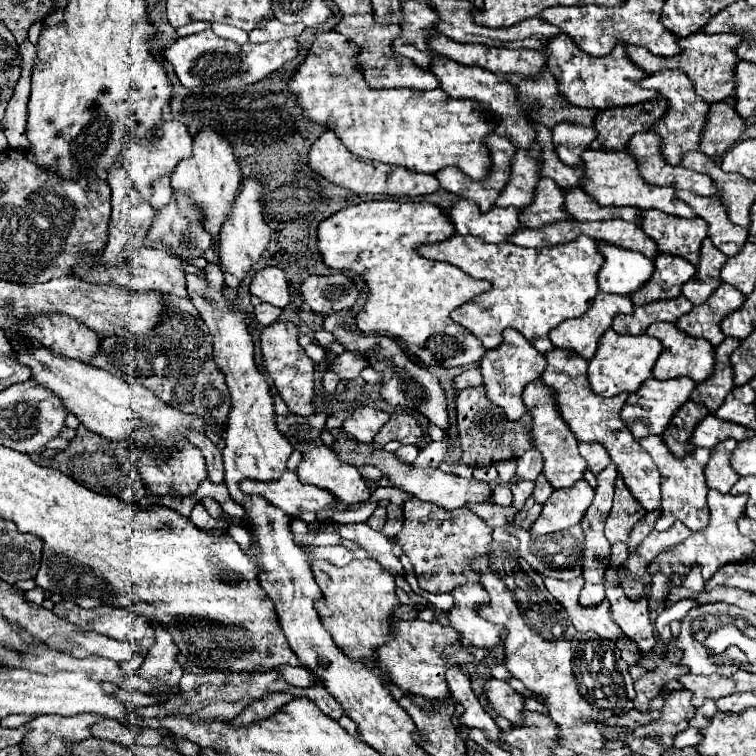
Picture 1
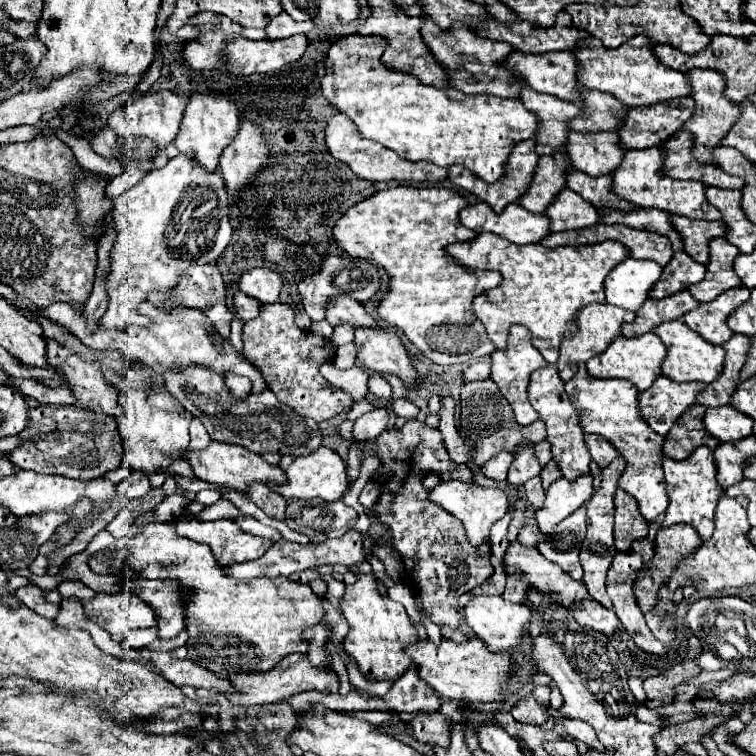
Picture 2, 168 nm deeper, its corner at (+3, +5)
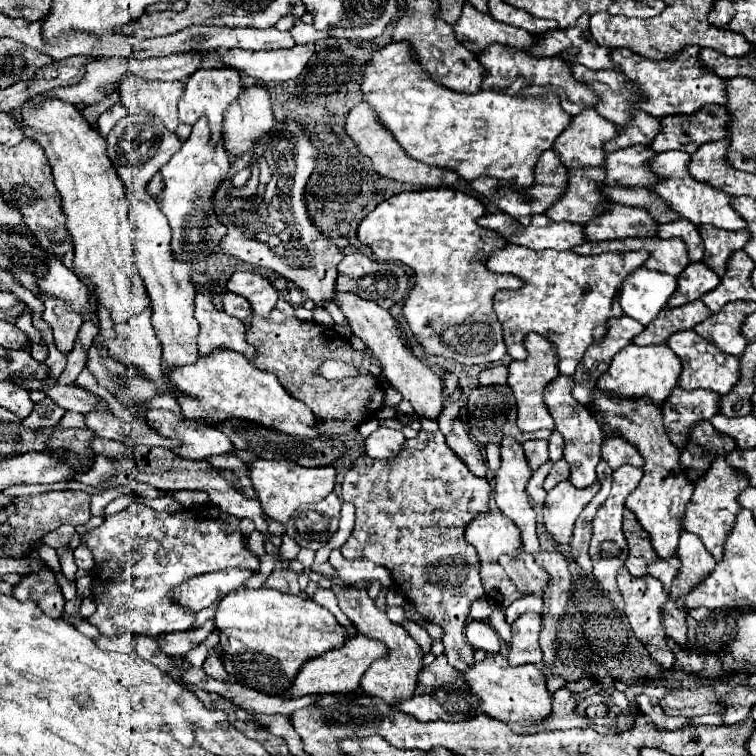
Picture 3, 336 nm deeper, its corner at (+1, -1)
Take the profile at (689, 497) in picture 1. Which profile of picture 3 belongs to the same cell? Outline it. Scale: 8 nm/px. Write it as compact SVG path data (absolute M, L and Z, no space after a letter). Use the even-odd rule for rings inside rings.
M717 456L713 460L711 468L705 474L701 474L697 480L693 480L691 484L693 484L693 496L685 510L683 528L701 536L705 548L717 560L723 552L723 540L725 540L727 532L731 532L731 528L733 528L735 512L739 512L739 508L741 508L737 504L737 494L743 488L747 488L749 484L747 484L747 480L743 480L743 476L735 476L735 472L731 472L731 468L727 468L727 462L723 456Z

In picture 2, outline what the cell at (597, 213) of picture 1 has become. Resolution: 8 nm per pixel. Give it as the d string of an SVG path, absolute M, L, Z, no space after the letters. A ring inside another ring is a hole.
M607 208L601 210L601 222L623 224L623 226L629 226L629 228L663 234L671 240L673 250L679 252L679 250L683 250L681 236L677 234L677 230L673 230L673 224L669 222L669 218L671 216L665 214L663 210L645 210L645 208L637 208L633 212L619 212L619 210L607 210Z

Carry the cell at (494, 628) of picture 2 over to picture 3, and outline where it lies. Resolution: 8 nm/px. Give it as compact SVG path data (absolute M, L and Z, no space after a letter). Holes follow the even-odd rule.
M525 612L513 622L513 638L507 642L507 662L511 666L541 662L543 654L539 648L539 630L541 614L537 612Z

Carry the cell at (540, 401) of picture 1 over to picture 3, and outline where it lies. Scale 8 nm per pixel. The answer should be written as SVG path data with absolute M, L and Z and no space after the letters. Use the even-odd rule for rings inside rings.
M557 376L555 380L551 380L545 388L545 394L543 394L543 400L549 408L549 414L553 416L555 420L555 430L563 436L565 440L565 452L563 452L563 458L567 460L569 464L569 470L571 470L571 484L575 488L587 488L591 486L597 476L595 476L595 466L599 464L599 448L601 448L601 442L603 442L603 432L599 428L599 424L595 424L595 418L591 416L591 412L587 412L587 408L579 402L573 400L571 396L571 384L573 380L569 376Z

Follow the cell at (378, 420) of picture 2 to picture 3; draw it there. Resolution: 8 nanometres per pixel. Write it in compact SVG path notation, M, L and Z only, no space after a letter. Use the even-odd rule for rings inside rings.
M379 426L373 434L365 438L365 454L371 458L391 458L399 452L405 436L399 430Z

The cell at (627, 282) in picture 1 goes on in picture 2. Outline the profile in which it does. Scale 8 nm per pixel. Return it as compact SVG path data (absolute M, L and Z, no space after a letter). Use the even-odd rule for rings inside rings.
M635 258L623 260L605 278L607 302L637 312L649 298L649 290L655 286L661 272L663 266L657 266L657 262Z

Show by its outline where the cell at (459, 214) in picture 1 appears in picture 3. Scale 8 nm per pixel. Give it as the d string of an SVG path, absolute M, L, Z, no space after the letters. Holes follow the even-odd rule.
M485 214L477 220L479 226L497 232L509 244L527 246L531 250L571 250L583 244L583 226L571 222L551 222L543 214L531 216L531 222L523 226L519 220L511 220L507 214Z

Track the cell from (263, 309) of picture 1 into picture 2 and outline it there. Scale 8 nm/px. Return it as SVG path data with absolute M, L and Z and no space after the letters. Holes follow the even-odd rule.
M235 292L235 296L233 296L233 306L235 306L237 316L245 322L245 320L253 320L253 318L259 314L259 306L261 306L261 304L257 304L255 298L251 298L251 296L243 294L243 292Z

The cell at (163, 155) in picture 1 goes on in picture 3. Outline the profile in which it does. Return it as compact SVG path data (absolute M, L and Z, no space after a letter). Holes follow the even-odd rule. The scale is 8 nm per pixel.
M125 76L121 82L121 98L127 112L153 116L163 122L169 132L177 130L177 102L183 94L181 82L143 82L135 76Z

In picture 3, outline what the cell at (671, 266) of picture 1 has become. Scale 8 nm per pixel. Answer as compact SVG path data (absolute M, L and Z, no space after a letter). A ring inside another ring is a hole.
M689 262L687 268L677 276L677 288L671 294L667 308L677 308L687 302L693 302L701 294L713 290L717 284L719 278L703 262Z

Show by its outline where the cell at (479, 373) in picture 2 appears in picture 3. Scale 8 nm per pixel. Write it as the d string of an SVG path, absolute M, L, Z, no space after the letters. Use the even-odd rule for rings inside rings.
M497 364L481 370L479 374L479 384L505 384L507 382L507 366Z

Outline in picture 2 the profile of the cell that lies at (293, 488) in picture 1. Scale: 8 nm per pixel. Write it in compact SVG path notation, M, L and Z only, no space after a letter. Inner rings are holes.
M211 440L205 448L201 450L191 450L191 448L185 448L183 454L181 454L193 468L193 474L199 478L199 480L205 480L205 482L215 482L215 484L227 484L239 492L247 490L247 486L253 482L253 480L259 480L263 484L267 482L275 482L275 484L283 484L285 482L285 474L279 466L271 466L267 464L259 454L247 450L245 446L241 444L225 444L225 442L215 442Z

